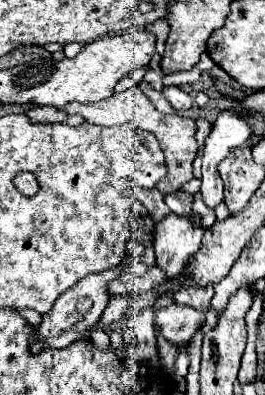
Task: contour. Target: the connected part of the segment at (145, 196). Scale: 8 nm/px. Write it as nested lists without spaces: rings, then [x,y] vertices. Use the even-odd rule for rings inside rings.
[[[134,185],[134,197],[138,203],[142,203],[146,207],[146,211],[154,219],[154,223],[162,221],[170,213],[170,209],[164,203],[164,195],[158,193],[156,189],[140,189],[138,185]]]

